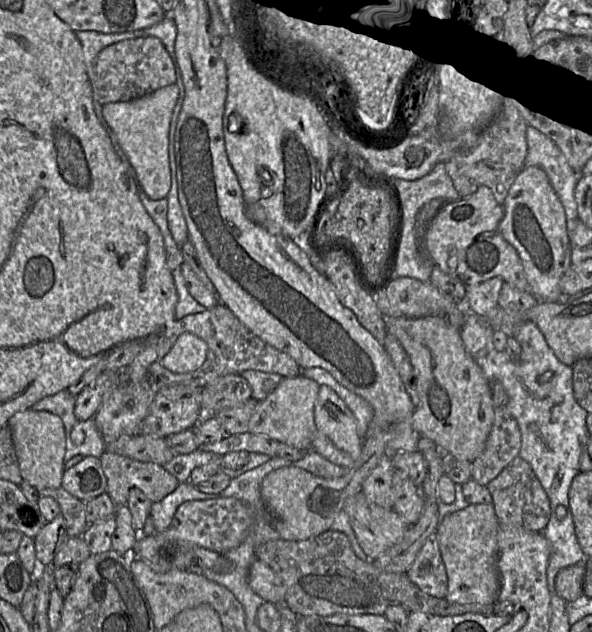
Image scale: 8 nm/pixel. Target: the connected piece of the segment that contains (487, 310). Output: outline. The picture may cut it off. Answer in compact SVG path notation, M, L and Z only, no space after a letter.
M496 276L473 287L467 287L468 309L481 316L492 316L498 306L498 297L504 283L501 277Z

